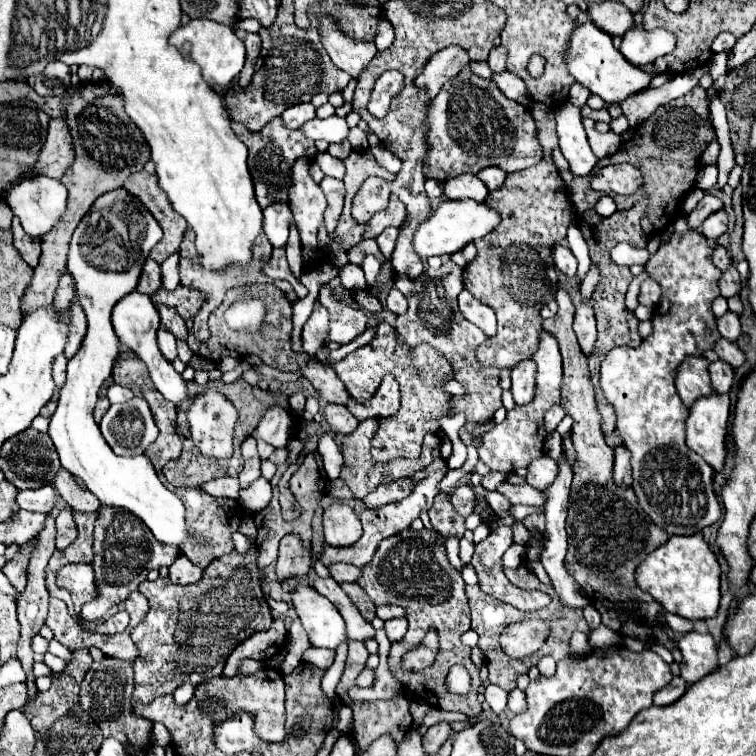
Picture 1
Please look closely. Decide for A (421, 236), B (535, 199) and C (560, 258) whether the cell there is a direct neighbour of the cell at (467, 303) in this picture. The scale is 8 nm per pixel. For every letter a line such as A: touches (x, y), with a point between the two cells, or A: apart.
A: apart
B: touches (485, 305)
C: apart

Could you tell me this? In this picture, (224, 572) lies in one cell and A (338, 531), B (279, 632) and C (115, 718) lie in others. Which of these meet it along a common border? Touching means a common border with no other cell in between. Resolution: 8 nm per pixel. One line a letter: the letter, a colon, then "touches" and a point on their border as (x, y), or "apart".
A: apart
B: touches (242, 641)
C: touches (133, 686)

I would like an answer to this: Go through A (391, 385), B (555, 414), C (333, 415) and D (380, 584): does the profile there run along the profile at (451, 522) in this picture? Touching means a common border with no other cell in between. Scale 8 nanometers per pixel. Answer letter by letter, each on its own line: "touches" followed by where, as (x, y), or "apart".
A: apart
B: apart
C: apart
D: touches (439, 534)

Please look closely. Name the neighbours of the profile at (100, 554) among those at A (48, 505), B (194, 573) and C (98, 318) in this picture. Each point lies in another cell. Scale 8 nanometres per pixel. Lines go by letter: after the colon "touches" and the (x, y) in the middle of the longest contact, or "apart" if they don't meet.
A: apart
B: touches (173, 560)
C: touches (142, 522)

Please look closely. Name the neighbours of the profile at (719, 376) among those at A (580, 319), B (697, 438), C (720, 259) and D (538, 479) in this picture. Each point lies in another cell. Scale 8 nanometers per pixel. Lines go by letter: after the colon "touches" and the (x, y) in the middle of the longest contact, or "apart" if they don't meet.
A: apart
B: touches (720, 394)
C: apart
D: apart

